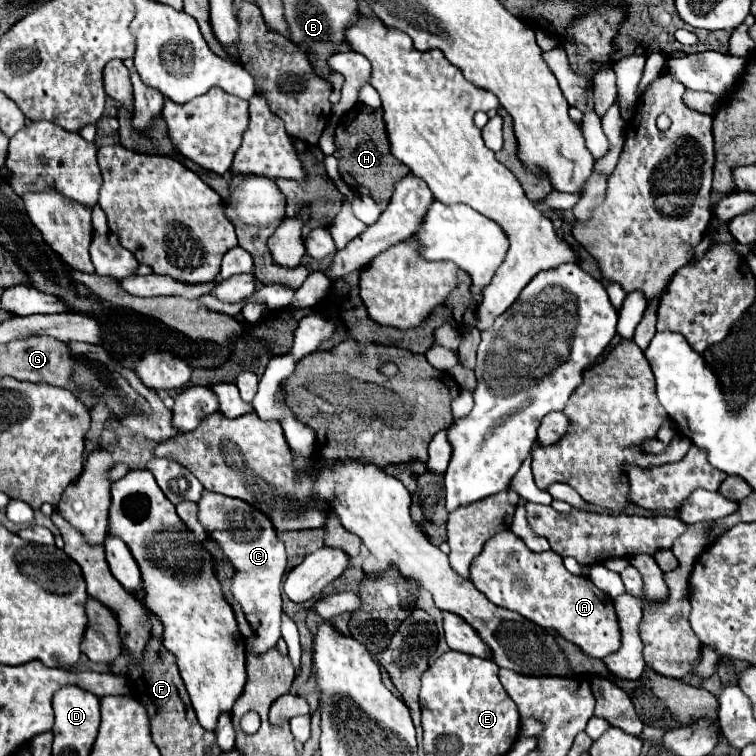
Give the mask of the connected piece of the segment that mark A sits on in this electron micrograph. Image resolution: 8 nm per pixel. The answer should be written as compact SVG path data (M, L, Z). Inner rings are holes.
M508 529L486 541L482 553L470 565L470 579L494 605L518 611L532 623L558 631L590 657L604 659L620 649L620 627L612 599L588 577L568 573L558 553L534 553Z

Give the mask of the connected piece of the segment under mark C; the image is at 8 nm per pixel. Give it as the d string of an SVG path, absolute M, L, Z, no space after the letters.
M204 491L198 501L198 519L202 521L208 535L218 541L226 557L236 567L236 575L232 579L232 593L236 601L242 605L252 631L256 633L254 653L266 653L280 639L280 617L282 617L282 599L280 587L282 577L286 573L286 551L284 543L276 537L276 531L270 519L240 499L230 499L212 491Z

